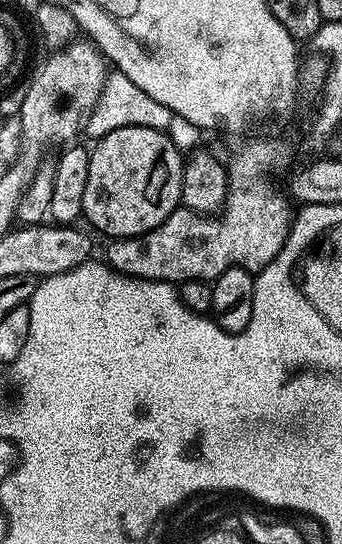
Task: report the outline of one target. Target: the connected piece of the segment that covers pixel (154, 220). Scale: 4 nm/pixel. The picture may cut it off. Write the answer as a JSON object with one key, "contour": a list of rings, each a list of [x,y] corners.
{"contour":[[[125,126],[121,130],[113,130],[109,134],[98,137],[94,141],[95,148],[90,149],[89,158],[89,182],[85,182],[85,202],[83,203],[83,216],[99,232],[104,232],[107,238],[126,238],[128,236],[144,236],[149,230],[161,226],[169,214],[173,214],[181,204],[181,178],[183,177],[183,166],[185,163],[184,153],[173,146],[173,142],[167,137],[166,131],[157,128],[146,128],[145,126]]]}

